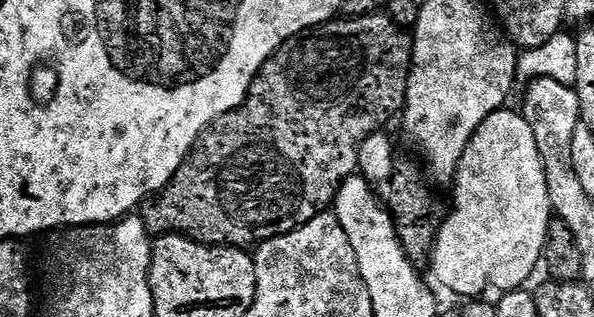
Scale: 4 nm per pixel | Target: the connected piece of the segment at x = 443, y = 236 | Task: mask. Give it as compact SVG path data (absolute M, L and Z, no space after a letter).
M501 109L495 111L470 137L466 149L462 153L462 161L456 170L454 188L456 196L452 199L452 212L447 212L446 218L440 224L440 232L436 234L436 246L432 249L430 268L436 274L436 279L448 291L453 291L456 295L468 295L464 297L480 297L483 291L488 291L493 287L497 293L515 291L525 286L527 279L531 277L532 270L536 266L541 266L542 256L545 254L545 243L548 241L548 226L554 219L552 203L547 193L546 173L544 172L542 157L539 155L538 144L531 131L531 125L524 120L520 113Z

